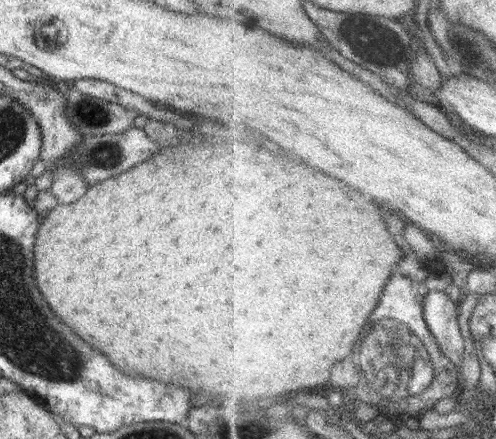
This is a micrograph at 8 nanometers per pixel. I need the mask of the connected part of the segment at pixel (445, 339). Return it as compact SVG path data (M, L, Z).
M431 291L425 304L425 315L442 351L461 370L466 362L466 340L458 320L459 305L446 291Z

